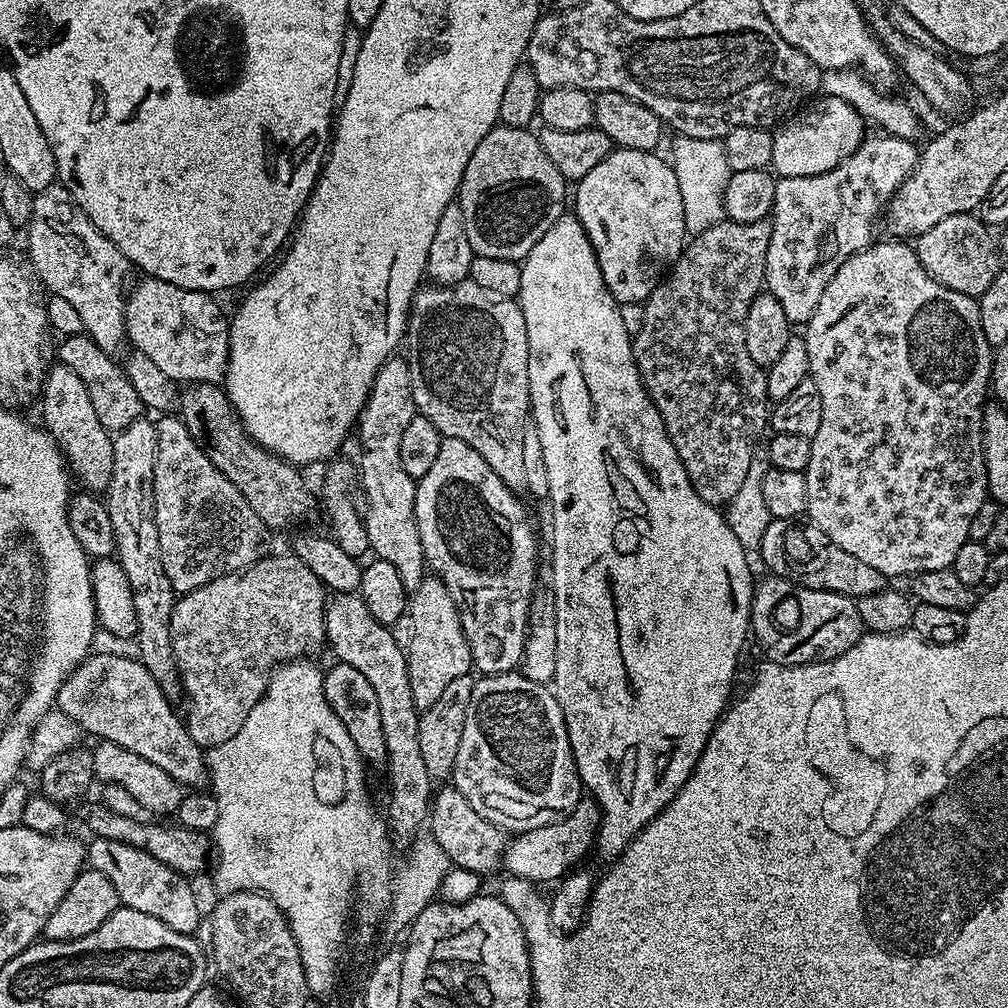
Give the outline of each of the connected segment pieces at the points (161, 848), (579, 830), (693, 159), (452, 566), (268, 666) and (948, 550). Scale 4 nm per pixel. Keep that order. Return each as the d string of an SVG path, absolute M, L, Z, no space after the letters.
M92 804L80 812L84 824L93 833L97 840L109 840L110 842L126 842L130 846L138 846L138 850L146 850L158 862L170 866L181 876L195 877L195 872L200 872L210 864L210 840L205 833L192 832L188 828L173 826L163 828L160 824L147 824L144 820L135 820L132 816L123 816L104 804Z
M581 798L561 820L554 824L538 826L534 830L513 835L504 850L502 868L508 876L517 876L528 880L533 886L551 885L568 875L577 867L576 864L589 851L593 851L596 835L600 829L602 813L596 801Z
M677 135L672 144L670 163L678 178L678 190L682 190L682 214L684 231L688 234L705 232L710 226L725 219L724 191L728 185L729 170L726 150L720 140L690 138Z
M458 438L441 439L438 458L435 459L434 466L430 466L430 470L426 470L424 477L416 481L414 514L418 522L418 538L422 538L424 563L448 587L454 602L460 607L464 633L472 655L472 667L477 673L480 671L480 674L484 676L500 676L503 672L517 671L520 667L520 660L524 656L524 647L528 637L530 602L533 592L538 587L538 581L536 581L536 532L532 529L532 516L528 513L527 506L520 500L523 499L517 493L509 490L506 482L502 482L502 478L498 478L498 474L494 474L494 470L490 470L490 466L486 466L486 458L482 458L482 454L478 454L478 450L474 450L474 446L466 446L466 442L462 442Z
M287 554L287 556L261 555L260 559L254 561L249 568L245 568L239 572L228 572L224 576L214 578L208 584L203 584L201 588L195 588L193 592L185 592L177 599L170 614L170 642L172 643L172 650L176 659L176 668L180 671L182 696L185 701L188 699L188 716L186 712L188 733L190 734L190 738L194 738L194 742L200 749L207 750L218 746L222 742L227 742L230 738L234 738L234 734L238 734L238 730L242 730L242 722L246 722L246 714L250 714L252 707L267 692L268 679L272 677L273 672L281 664L286 664L290 660L299 660L307 657L309 654L312 654L308 652L314 651L319 644L323 645L325 643L325 605L326 589L323 582L306 566L306 562L300 561L293 554Z
M900 238L887 239L881 244L869 244L838 266L838 274L826 282L826 290L822 290L822 298L818 298L814 314L802 328L806 355L810 358L808 374L814 386L818 386L818 394L822 394L822 426L818 426L818 434L810 437L810 462L803 472L808 503L806 516L818 526L818 530L822 530L822 534L826 534L826 538L830 538L834 546L874 566L885 578L911 578L918 572L951 568L958 550L962 550L969 540L970 522L974 514L978 514L978 506L989 499L988 471L984 461L984 395L990 392L994 350L986 342L986 334L982 334L979 303L973 297L950 290L935 280L922 266L911 243Z

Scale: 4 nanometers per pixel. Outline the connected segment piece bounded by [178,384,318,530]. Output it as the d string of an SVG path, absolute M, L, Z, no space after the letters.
M220 384L187 385L178 396L178 415L210 462L238 486L238 494L250 502L250 510L258 514L265 529L288 528L295 520L311 518L312 511L318 508L317 497L312 497L311 490L304 485L293 465L273 456L249 436Z

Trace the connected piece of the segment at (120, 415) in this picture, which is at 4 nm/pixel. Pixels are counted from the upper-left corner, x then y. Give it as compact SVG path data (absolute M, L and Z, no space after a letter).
M87 334L66 336L59 342L61 344L57 348L55 345L54 348L55 359L61 364L70 366L70 370L74 370L78 378L82 378L82 382L86 385L86 394L90 394L90 402L98 414L98 422L102 422L107 432L115 434L126 430L130 422L139 420L145 415L146 409L142 399L138 398L138 393L131 386L123 367L117 362L115 364L112 361L115 359L110 353L94 343L91 336Z

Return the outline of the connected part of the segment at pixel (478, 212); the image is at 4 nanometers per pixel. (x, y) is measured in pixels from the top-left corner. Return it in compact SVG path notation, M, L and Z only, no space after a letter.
M505 124L491 128L486 134L486 138L482 138L482 142L478 142L478 150L474 150L474 155L466 166L466 174L462 178L458 193L458 203L462 210L462 218L466 218L466 238L470 238L470 246L473 253L486 258L506 258L517 262L523 261L528 251L540 241L542 234L546 234L546 230L550 230L554 226L554 222L558 222L558 218L565 215L564 187L566 187L566 181L563 174L558 170L558 166L554 166L554 162L550 162L550 158L546 158L546 150L542 150L540 137L535 131L532 132L528 128L511 128Z

